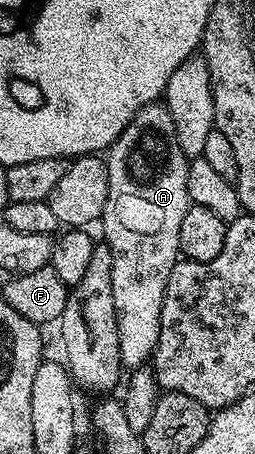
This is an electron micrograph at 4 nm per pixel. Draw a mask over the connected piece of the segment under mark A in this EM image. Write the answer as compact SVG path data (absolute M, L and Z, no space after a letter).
M160 102L149 103L131 117L127 129L107 148L105 164L109 174L107 205L99 220L99 227L105 230L103 241L113 254L111 273L111 297L115 297L115 317L119 325L119 357L122 368L144 367L152 360L153 350L161 332L163 293L167 289L167 277L179 261L179 225L190 207L187 193L189 159L175 146L173 118Z

